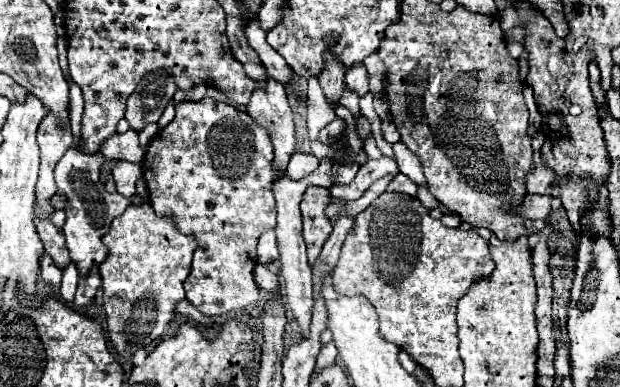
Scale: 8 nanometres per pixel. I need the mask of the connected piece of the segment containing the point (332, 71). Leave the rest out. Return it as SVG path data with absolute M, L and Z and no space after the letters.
M324 52L326 56L326 68L324 72L318 76L318 82L320 82L320 88L324 92L324 98L326 102L334 108L338 102L340 102L340 96L342 96L342 90L344 90L344 66L332 58L332 52Z

